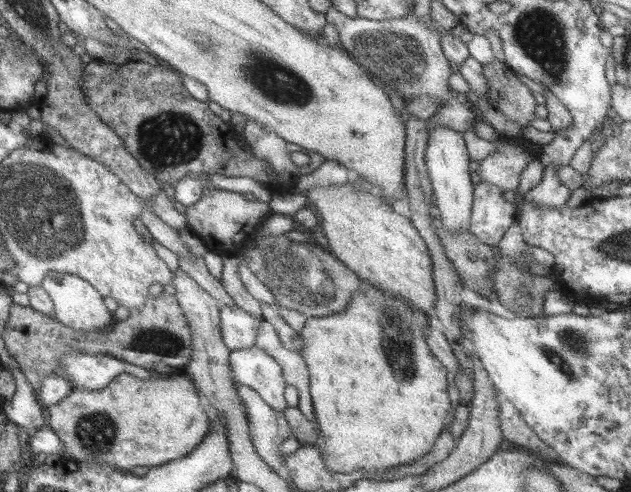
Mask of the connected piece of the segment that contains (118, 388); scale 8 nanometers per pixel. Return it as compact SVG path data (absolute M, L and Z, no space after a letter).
M175 370L175 375L173 373L171 376L160 376L160 378L148 378L148 379L138 379L132 377L130 374L122 374L112 384L106 386L102 390L86 390L86 388L73 389L62 402L52 404L52 406L45 406L46 414L46 424L49 428L52 428L60 440L62 440L64 446L64 452L60 455L67 454L68 458L74 458L76 462L81 464L82 462L102 462L102 464L114 464L118 466L118 470L124 470L125 472L131 472L134 466L149 466L157 467L167 462L178 460L179 458L185 457L186 455L193 452L203 441L205 437L213 429L213 422L208 417L206 410L202 405L200 405L200 396L198 395L199 390L197 389L196 383L190 378L190 376L181 370Z

